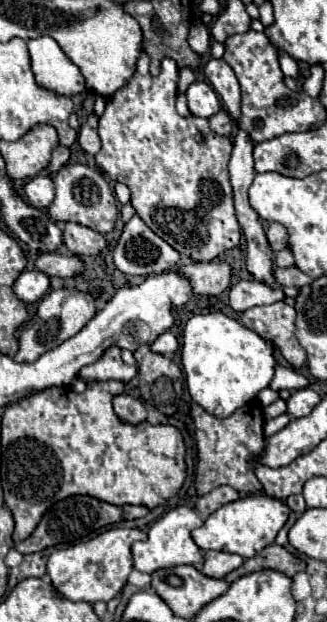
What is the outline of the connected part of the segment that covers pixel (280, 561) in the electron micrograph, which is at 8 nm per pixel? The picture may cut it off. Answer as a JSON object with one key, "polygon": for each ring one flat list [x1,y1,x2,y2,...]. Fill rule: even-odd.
{"polygon":[[269,545,267,549,263,549,255,557,247,559,239,569,231,571,225,577,225,581,233,583,235,579,239,579,243,575,253,573,253,571,261,571,261,569,273,569,273,571,279,571,279,573,283,573,287,577,293,577,295,573,299,573,299,571,305,569,305,563,299,557,291,555,287,549,283,549,279,545]]}

